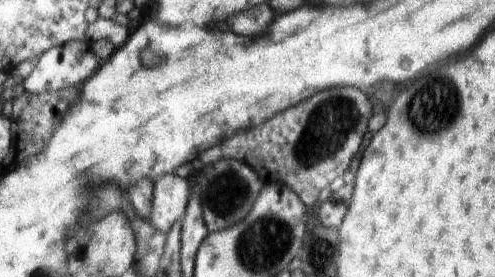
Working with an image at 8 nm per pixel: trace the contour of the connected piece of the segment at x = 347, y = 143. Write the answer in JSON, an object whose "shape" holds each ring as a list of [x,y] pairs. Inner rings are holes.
{"shape":[[[329,88],[327,92],[319,92],[319,96],[307,100],[307,104],[299,104],[299,108],[283,112],[283,116],[271,120],[271,124],[243,130],[239,136],[231,136],[227,144],[209,148],[199,158],[203,164],[215,164],[221,158],[242,161],[255,169],[265,184],[287,185],[298,193],[307,208],[311,208],[317,206],[315,202],[319,192],[337,176],[345,174],[363,142],[363,136],[367,134],[371,112],[371,102],[357,88]]]}

